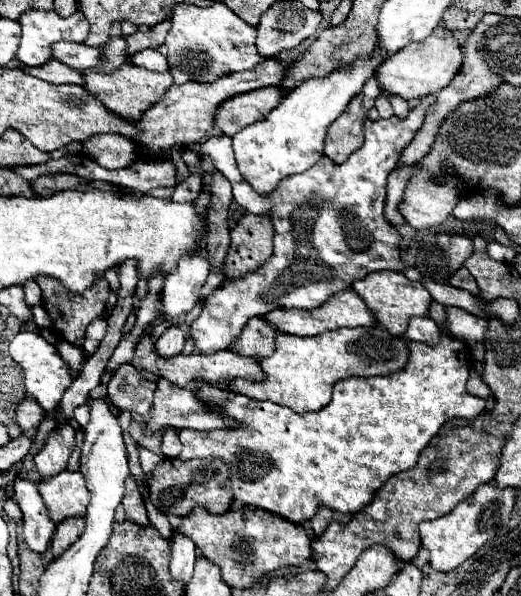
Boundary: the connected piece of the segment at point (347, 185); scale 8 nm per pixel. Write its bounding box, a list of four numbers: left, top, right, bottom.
[189,96,435,354]

